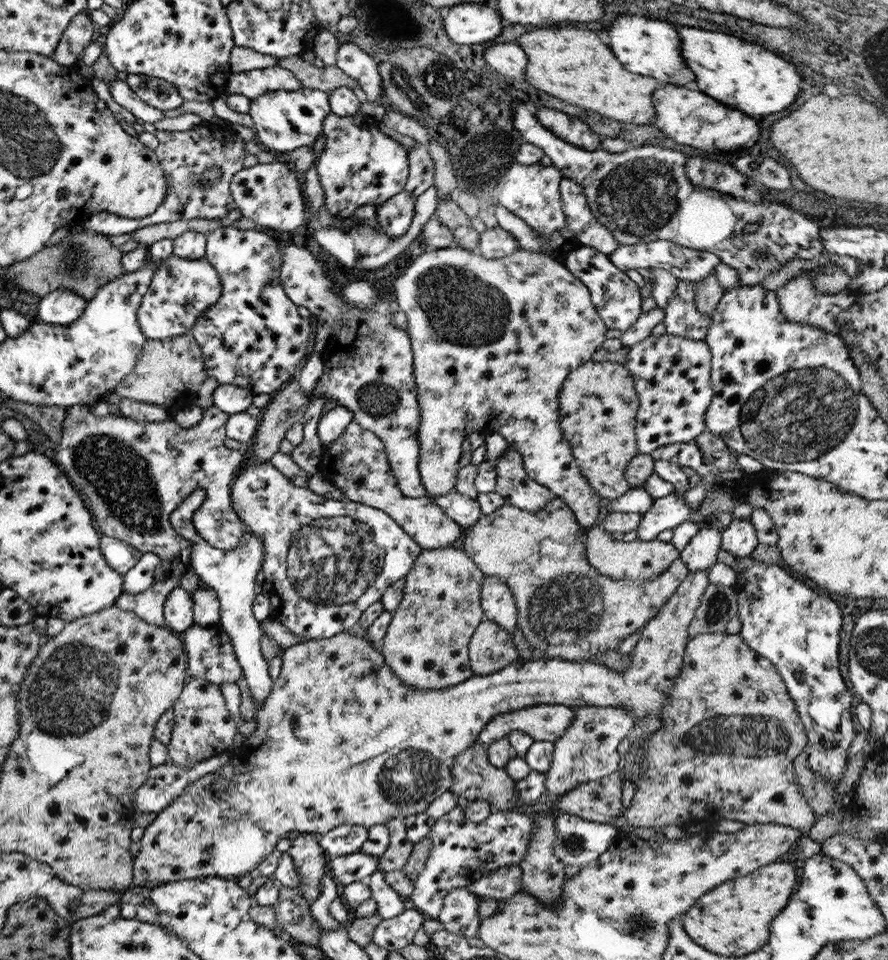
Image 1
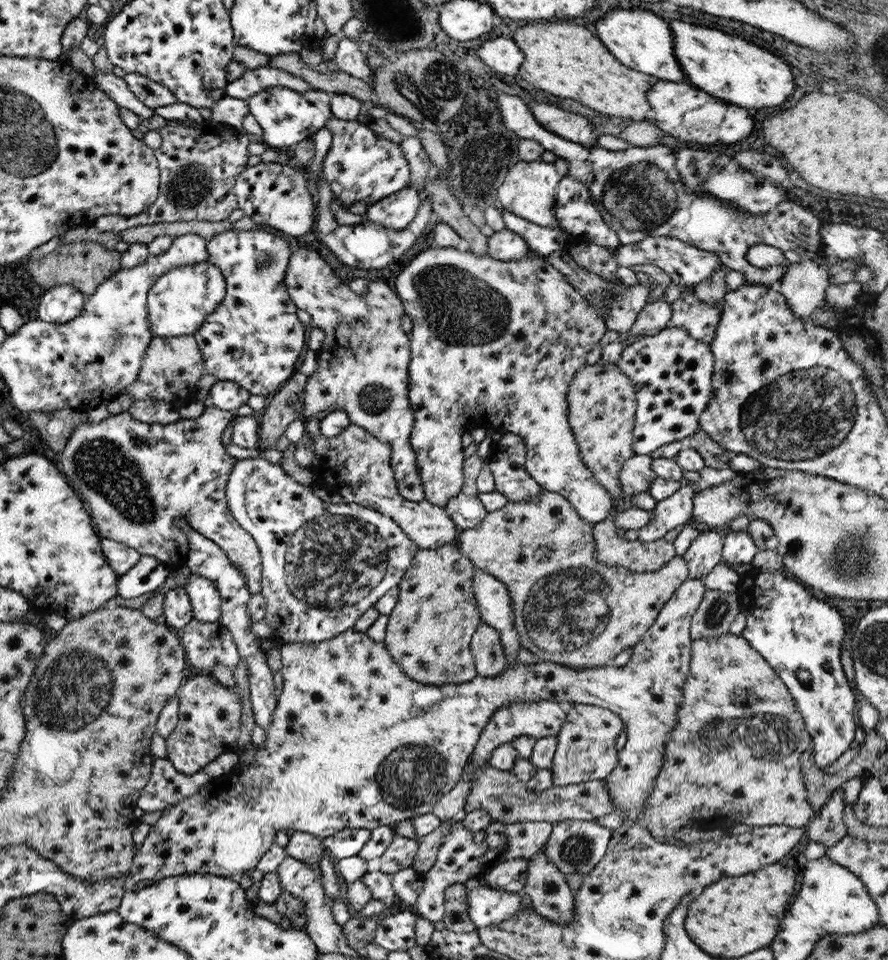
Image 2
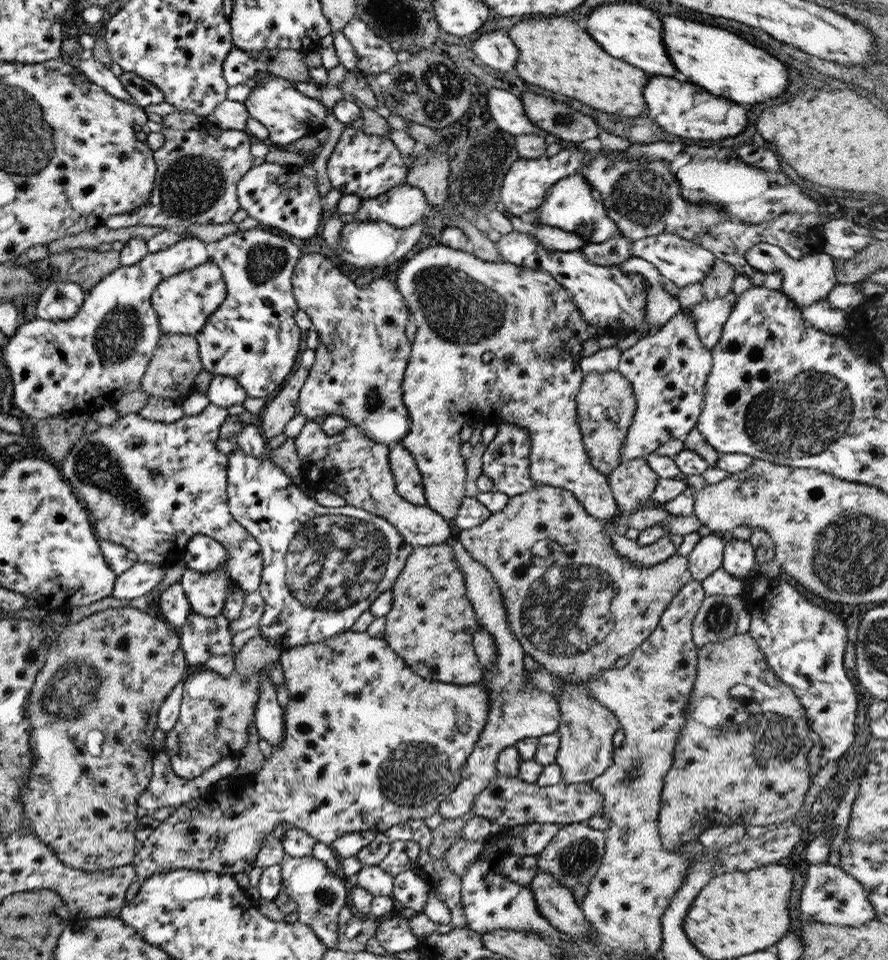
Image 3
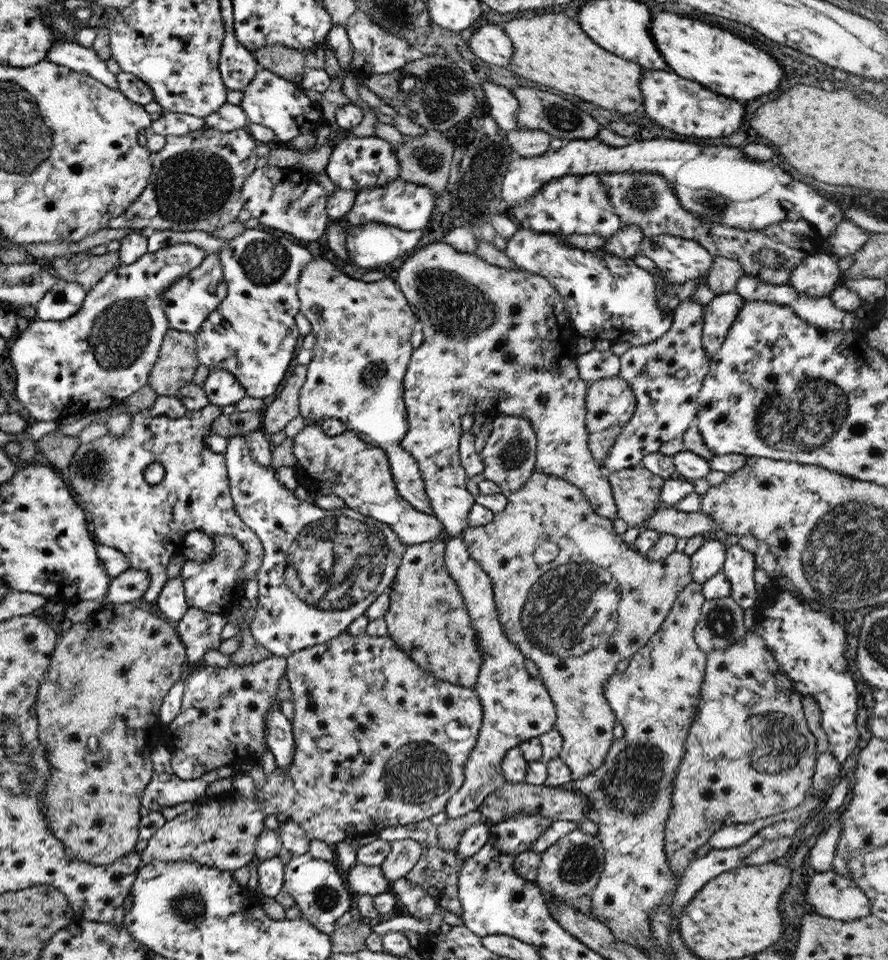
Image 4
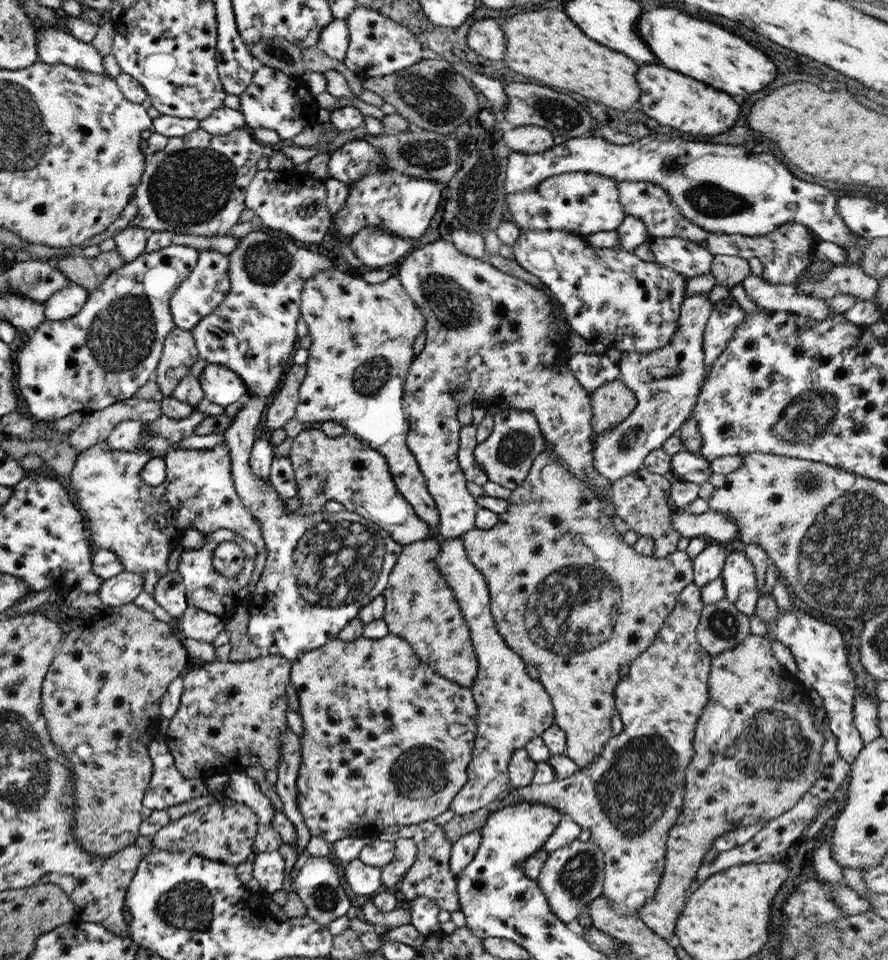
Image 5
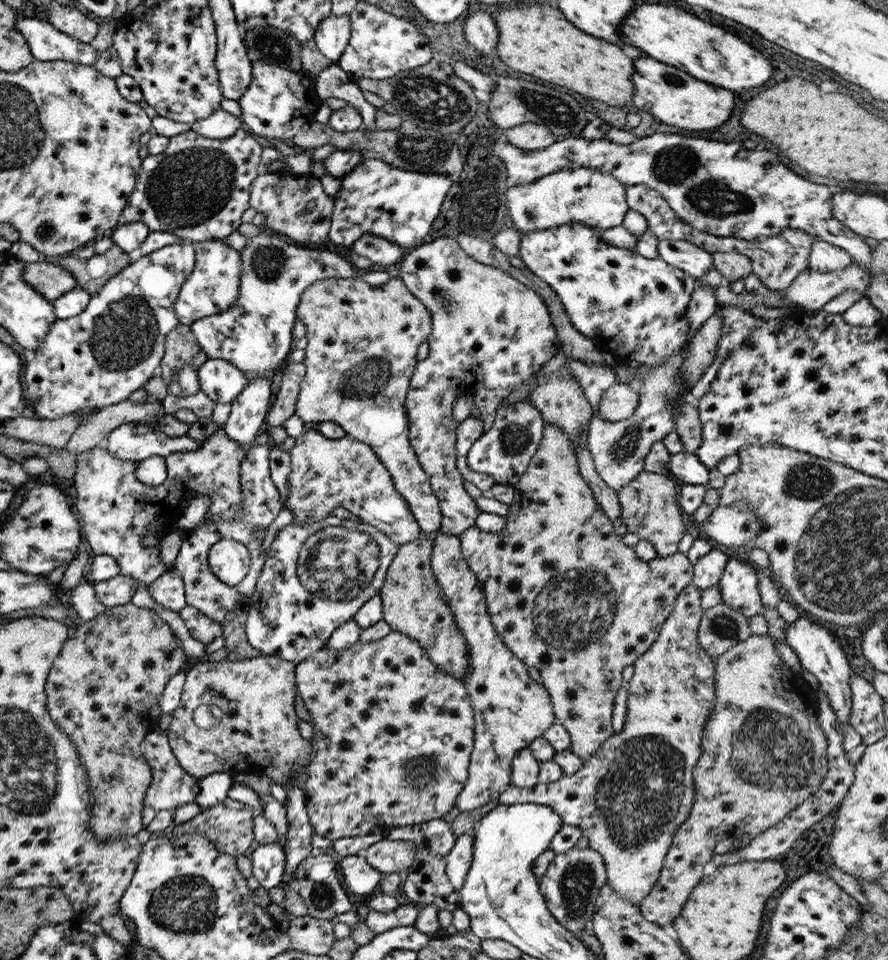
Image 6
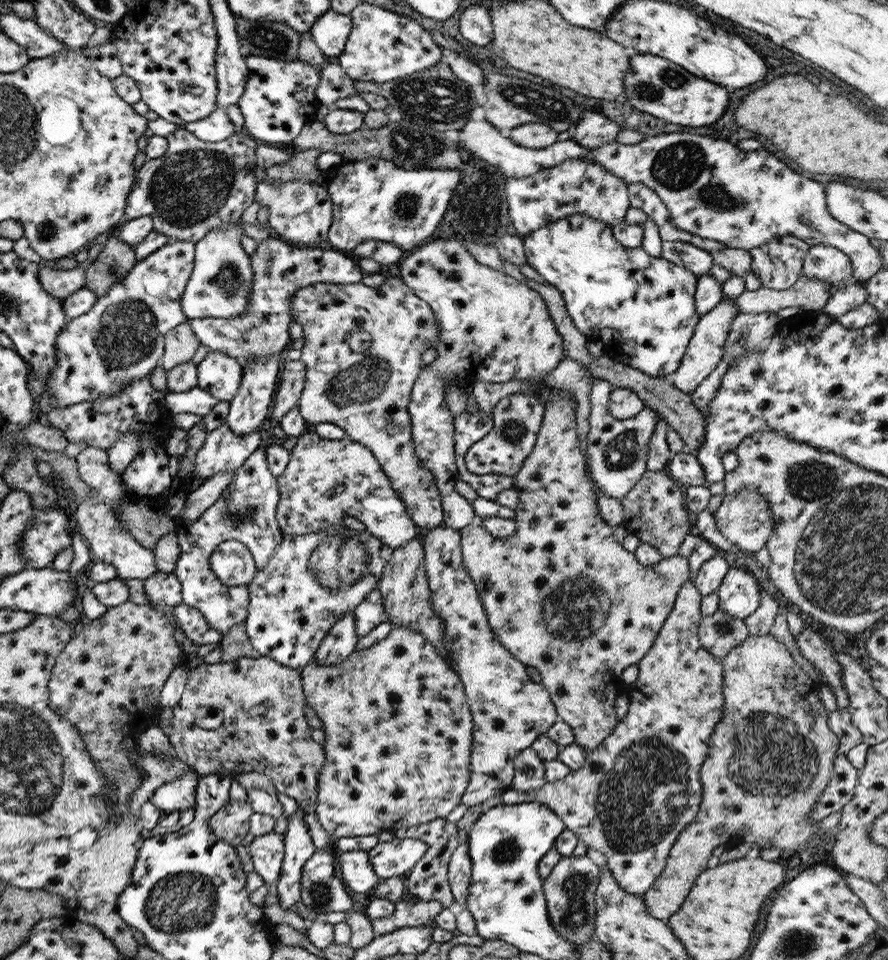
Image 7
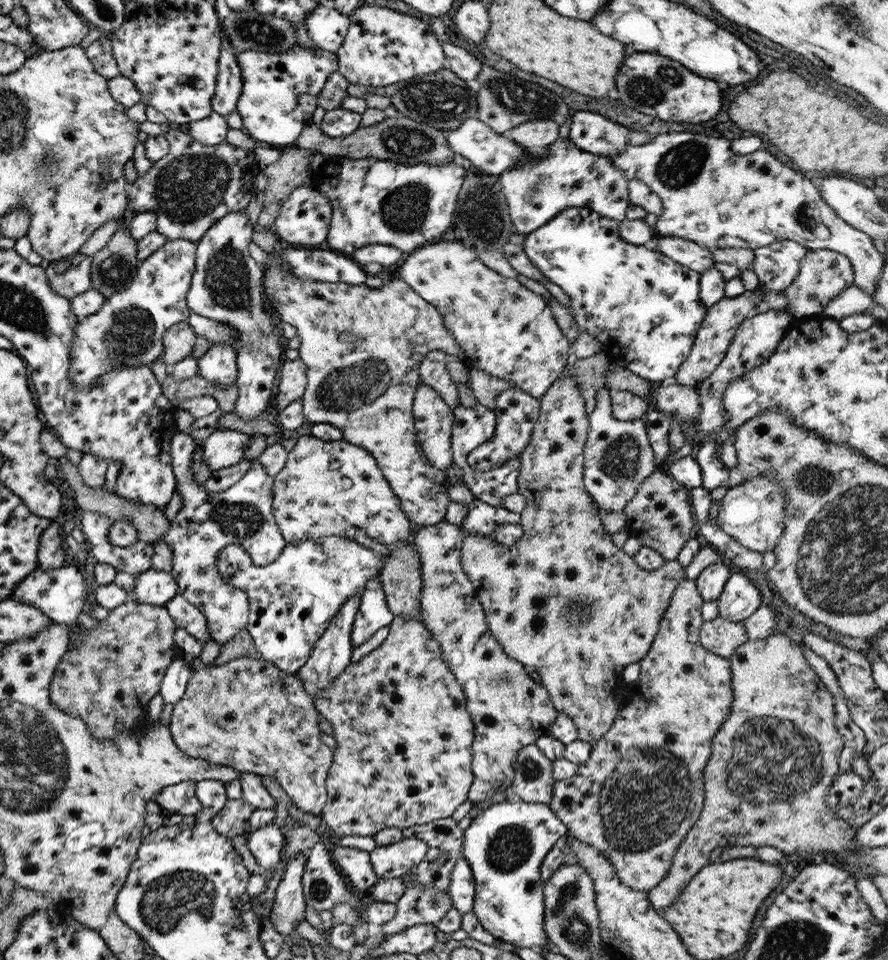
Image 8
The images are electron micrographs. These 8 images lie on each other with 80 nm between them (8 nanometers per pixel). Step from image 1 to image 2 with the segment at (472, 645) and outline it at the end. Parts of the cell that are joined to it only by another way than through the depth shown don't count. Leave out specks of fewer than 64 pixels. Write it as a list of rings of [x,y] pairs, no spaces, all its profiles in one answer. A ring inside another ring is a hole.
[[[477,625],[470,641],[470,653],[478,676],[493,677],[506,668],[501,639],[490,626]]]

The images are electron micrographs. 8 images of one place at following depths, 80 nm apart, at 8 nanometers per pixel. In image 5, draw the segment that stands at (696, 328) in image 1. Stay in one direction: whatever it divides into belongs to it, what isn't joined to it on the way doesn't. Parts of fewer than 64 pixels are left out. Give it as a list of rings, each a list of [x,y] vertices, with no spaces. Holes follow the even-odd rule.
[[[730,295],[720,302],[712,303],[702,335],[703,362],[706,366],[705,379],[707,379],[707,373],[711,371],[712,362],[715,362],[715,359],[721,355],[721,351],[736,331],[737,325],[746,319],[745,315],[745,311]]]

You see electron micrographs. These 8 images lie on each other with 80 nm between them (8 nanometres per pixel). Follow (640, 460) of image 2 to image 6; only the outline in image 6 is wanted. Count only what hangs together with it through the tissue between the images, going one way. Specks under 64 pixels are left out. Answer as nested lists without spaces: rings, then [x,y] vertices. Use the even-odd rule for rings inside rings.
[[[641,471],[621,490],[617,490],[619,519],[627,532],[653,545],[657,557],[671,556],[677,552],[677,545],[686,532],[686,515],[677,506],[677,482],[668,474]]]

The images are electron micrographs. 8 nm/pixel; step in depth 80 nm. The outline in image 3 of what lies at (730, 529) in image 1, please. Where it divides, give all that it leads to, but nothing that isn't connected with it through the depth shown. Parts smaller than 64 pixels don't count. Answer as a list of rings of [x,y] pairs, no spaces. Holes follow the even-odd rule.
[[[731,539],[724,543],[722,552],[721,568],[729,575],[738,578],[738,580],[749,586],[755,579],[748,579],[747,572],[751,570],[751,566],[755,564],[753,559],[753,548],[749,541],[741,541],[741,539]]]

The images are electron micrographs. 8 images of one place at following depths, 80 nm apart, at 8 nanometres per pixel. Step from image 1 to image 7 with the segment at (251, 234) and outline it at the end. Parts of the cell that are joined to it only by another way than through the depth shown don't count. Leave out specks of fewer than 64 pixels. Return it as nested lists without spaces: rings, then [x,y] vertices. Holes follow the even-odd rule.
[[[267,238],[256,242],[256,249],[248,255],[253,273],[252,289],[246,310],[233,318],[200,318],[188,321],[188,325],[195,338],[209,351],[224,352],[229,358],[235,358],[239,363],[245,364],[247,360],[265,360],[267,356],[282,358],[283,353],[289,349],[292,339],[287,330],[290,320],[290,300],[295,289],[315,283],[355,284],[361,280],[361,271],[354,258],[332,249],[303,249],[292,247],[283,240]]]

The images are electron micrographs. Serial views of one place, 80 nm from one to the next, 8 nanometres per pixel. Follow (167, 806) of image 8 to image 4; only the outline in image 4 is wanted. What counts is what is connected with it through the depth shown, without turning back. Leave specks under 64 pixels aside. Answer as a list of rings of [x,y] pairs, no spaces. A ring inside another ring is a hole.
[[[157,743],[150,752],[150,761],[152,764],[153,774],[149,782],[145,785],[144,791],[141,795],[140,806],[149,811],[159,811],[165,806],[175,806],[180,804],[189,806],[195,799],[204,796],[205,788],[210,782],[219,780],[219,778],[231,777],[238,770],[238,764],[226,764],[221,768],[215,768],[201,775],[199,778],[193,780],[183,780],[177,778],[172,771],[170,765],[170,754],[164,745]]]

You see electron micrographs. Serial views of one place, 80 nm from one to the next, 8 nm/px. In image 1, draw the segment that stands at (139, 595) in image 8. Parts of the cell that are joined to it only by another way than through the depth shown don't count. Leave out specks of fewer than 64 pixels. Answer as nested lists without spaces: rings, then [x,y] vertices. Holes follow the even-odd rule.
[[[179,586],[167,594],[162,611],[165,626],[174,631],[175,634],[182,634],[190,624],[194,623],[191,595]]]

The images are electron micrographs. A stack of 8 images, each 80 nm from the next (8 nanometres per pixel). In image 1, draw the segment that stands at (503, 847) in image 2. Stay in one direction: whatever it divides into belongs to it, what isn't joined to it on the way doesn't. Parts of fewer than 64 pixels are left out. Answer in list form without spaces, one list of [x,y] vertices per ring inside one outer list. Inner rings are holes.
[[[463,809],[453,810],[436,818],[427,838],[431,838],[431,851],[425,860],[425,867],[412,882],[412,892],[408,895],[416,909],[424,918],[437,919],[443,898],[454,888],[467,887],[497,868],[518,865],[525,856],[527,842],[534,832],[534,820],[528,815],[515,811],[494,810],[483,822],[471,822],[464,816]]]

